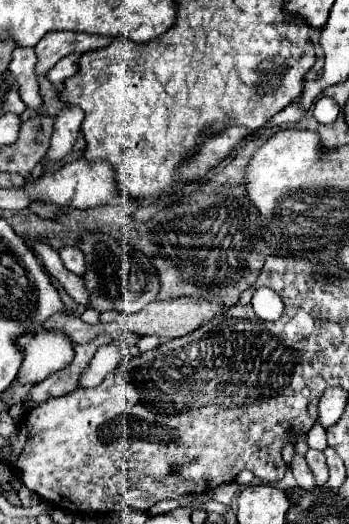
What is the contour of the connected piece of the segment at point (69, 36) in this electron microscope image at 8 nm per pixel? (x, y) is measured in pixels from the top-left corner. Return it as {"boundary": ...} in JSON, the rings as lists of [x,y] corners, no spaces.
{"boundary":[[[50,31],[40,43],[34,47],[38,55],[36,73],[46,75],[50,67],[54,67],[64,55],[70,53],[86,53],[98,47],[106,47],[112,43],[112,37],[92,35],[92,33],[74,33],[74,31]]]}

